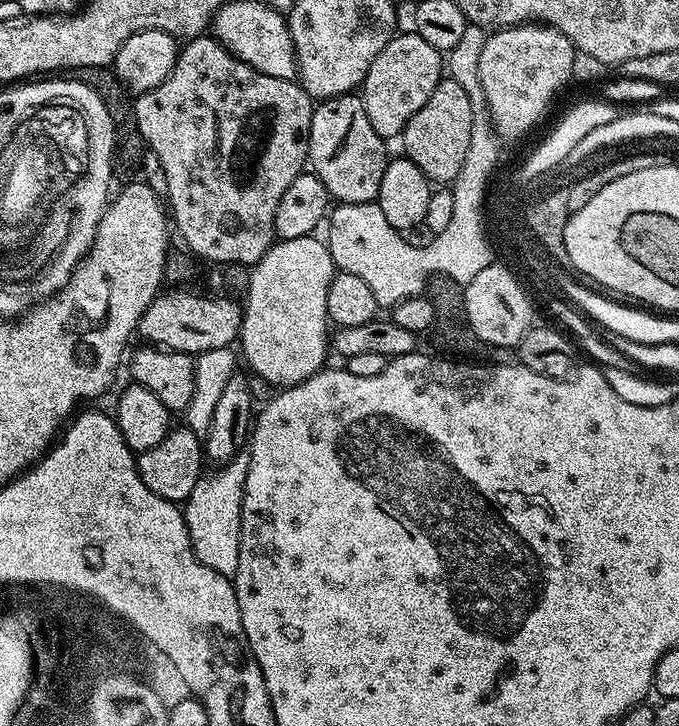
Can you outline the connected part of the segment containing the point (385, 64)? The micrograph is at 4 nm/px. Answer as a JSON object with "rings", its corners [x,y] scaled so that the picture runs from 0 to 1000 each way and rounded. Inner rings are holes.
{"rings":[[[611,41],[599,43],[579,48],[563,74],[545,85],[545,96],[533,117],[539,163],[545,163],[545,174],[551,174],[554,183],[567,190],[588,189],[594,183],[598,168],[616,157],[616,152],[627,146],[627,135],[639,129],[657,94],[649,72],[639,69],[639,63]]]}

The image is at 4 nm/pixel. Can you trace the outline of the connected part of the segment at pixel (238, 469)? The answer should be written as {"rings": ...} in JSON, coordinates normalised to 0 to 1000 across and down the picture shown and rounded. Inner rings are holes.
{"rings":[[[348,631],[320,643],[317,646],[320,650],[308,649],[296,654],[286,675],[280,675],[277,687],[268,694],[271,718],[283,748],[283,762],[292,769],[292,774],[309,780],[309,785],[337,796],[346,795],[351,785],[356,686],[362,669],[364,646],[364,632]]]}

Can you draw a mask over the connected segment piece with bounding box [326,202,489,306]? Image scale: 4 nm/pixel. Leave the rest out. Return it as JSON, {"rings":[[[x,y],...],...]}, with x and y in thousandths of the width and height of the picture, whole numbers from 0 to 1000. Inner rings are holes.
{"rings":[[[552,278],[496,280],[482,299],[480,314],[482,309],[480,335],[490,365],[502,375],[527,377],[527,383],[533,383],[533,388],[539,388],[539,394],[551,399],[551,410],[560,421],[576,421],[588,413],[602,413],[605,408],[620,406],[633,377],[657,380],[682,394],[698,383],[698,376],[716,372],[714,362],[720,358],[720,344],[714,340],[707,320],[716,309],[703,307],[703,289],[667,289],[657,317],[638,324],[626,335],[632,335],[626,342],[595,336],[579,347],[580,315],[574,306],[568,306],[568,295],[563,295],[558,281]],[[583,369],[595,373],[595,391],[583,391]]]}

